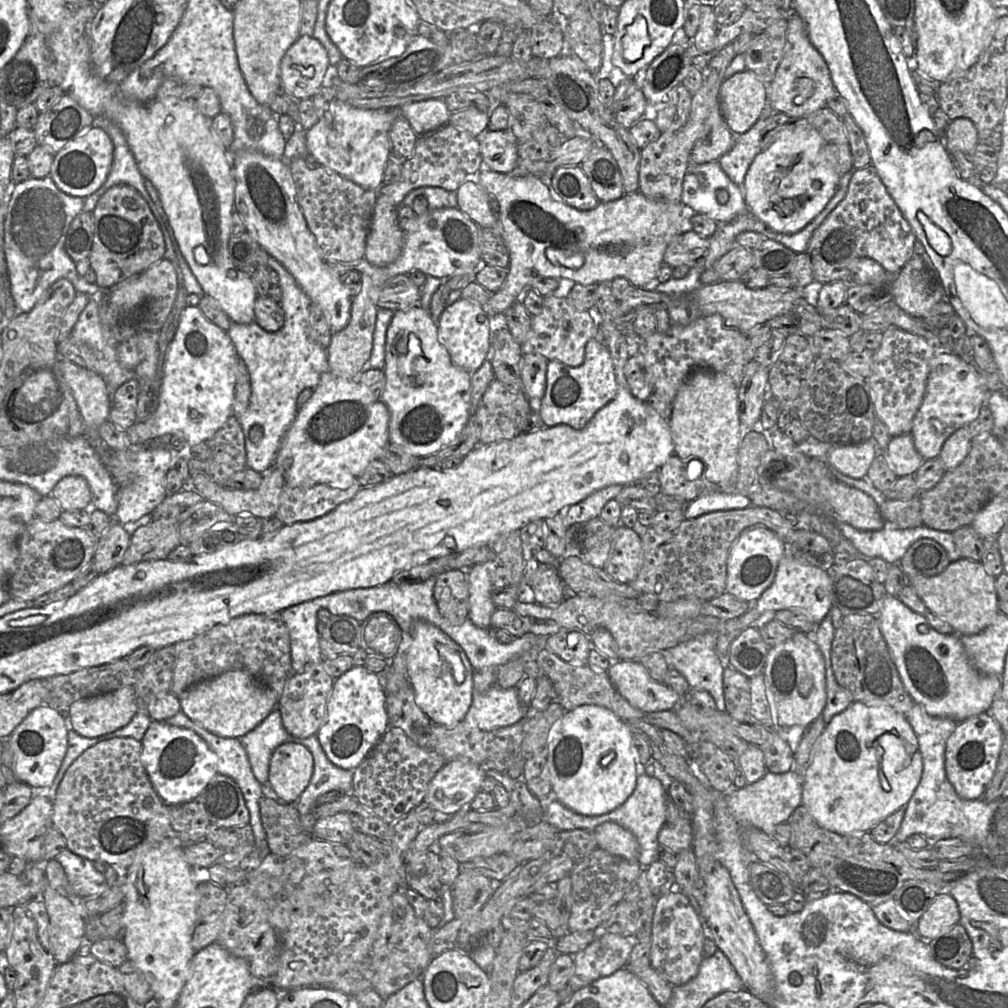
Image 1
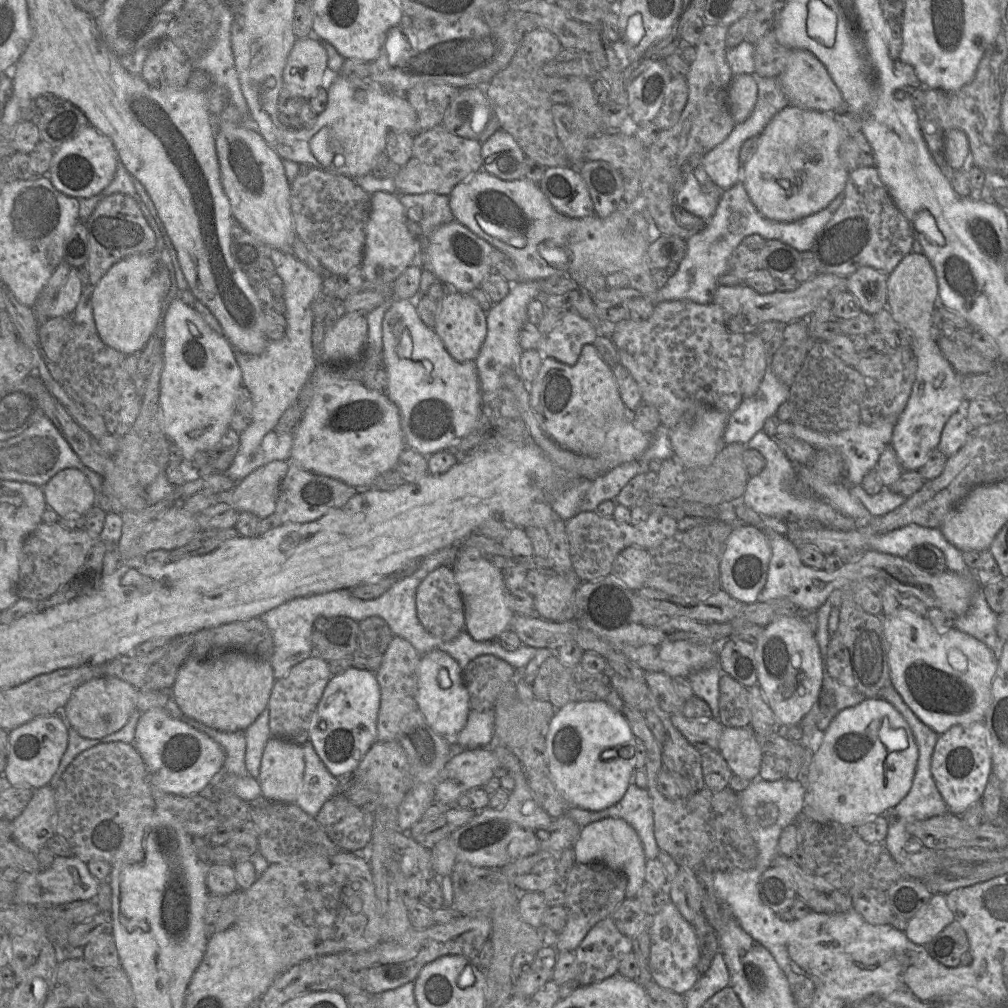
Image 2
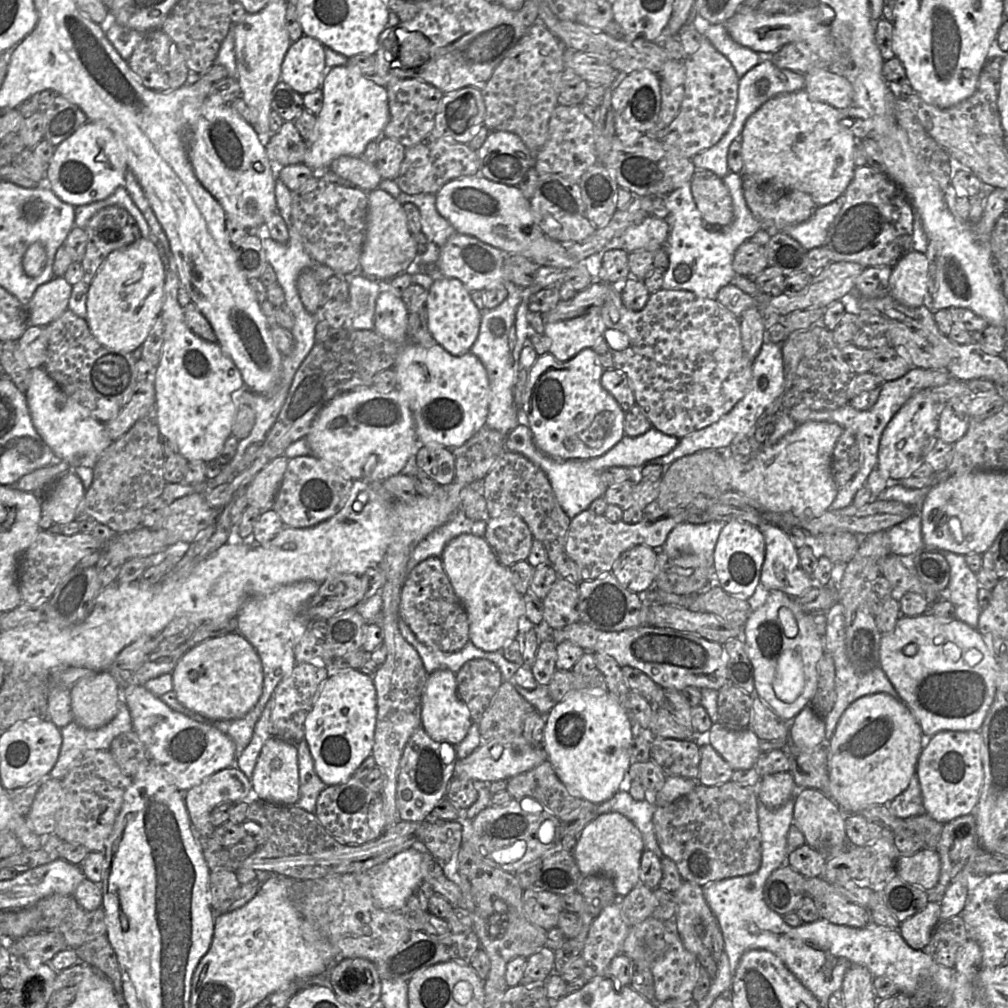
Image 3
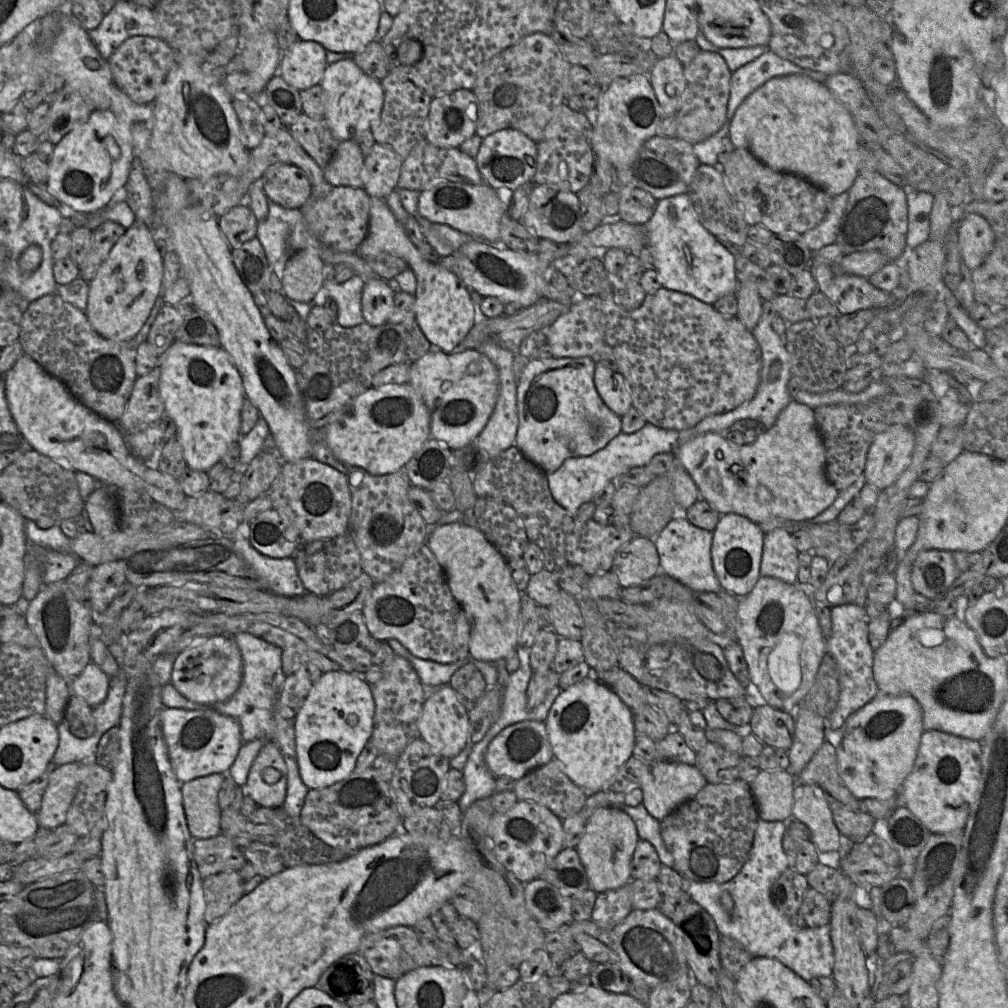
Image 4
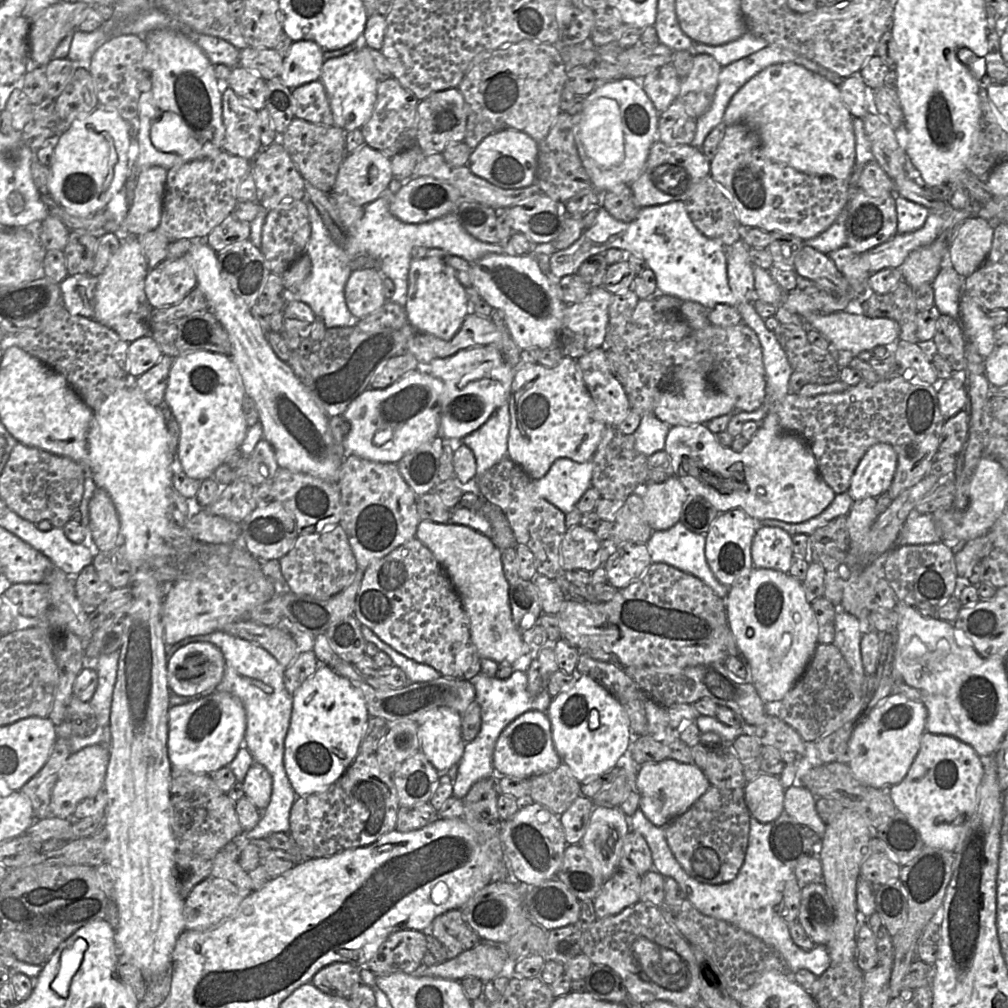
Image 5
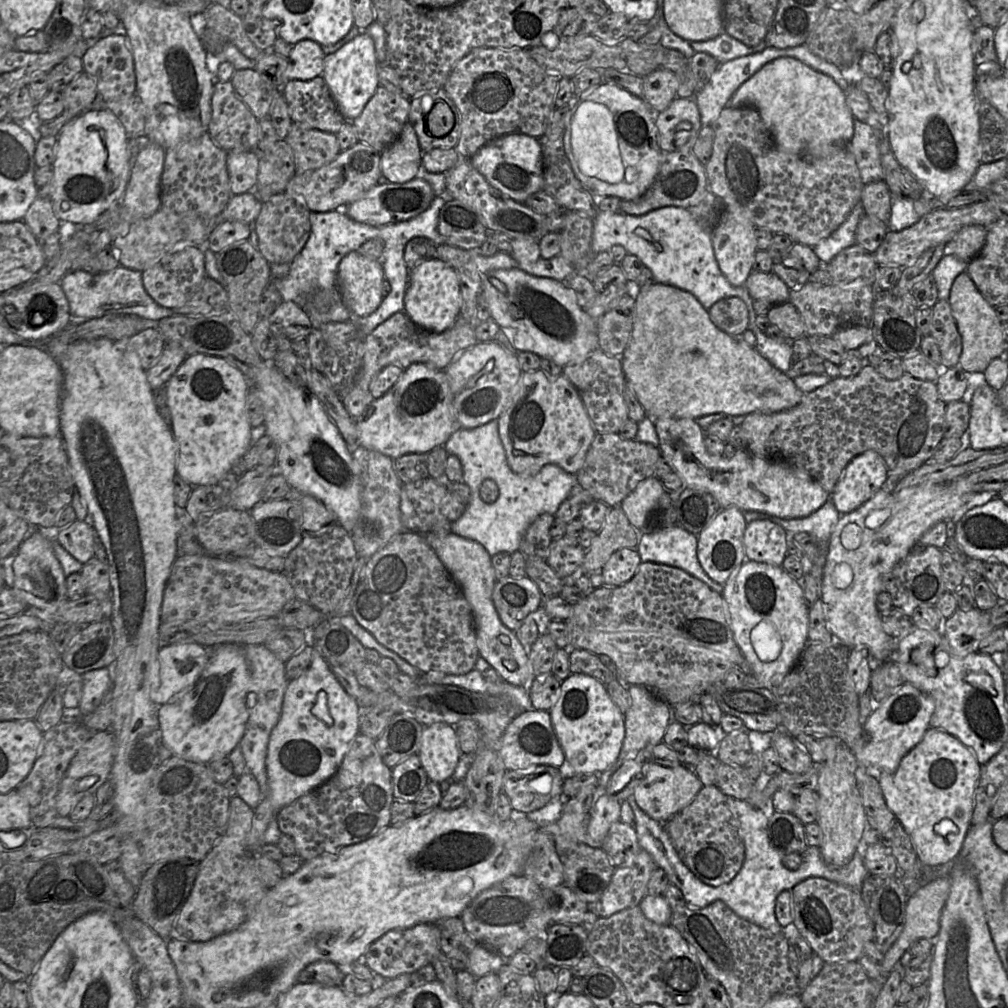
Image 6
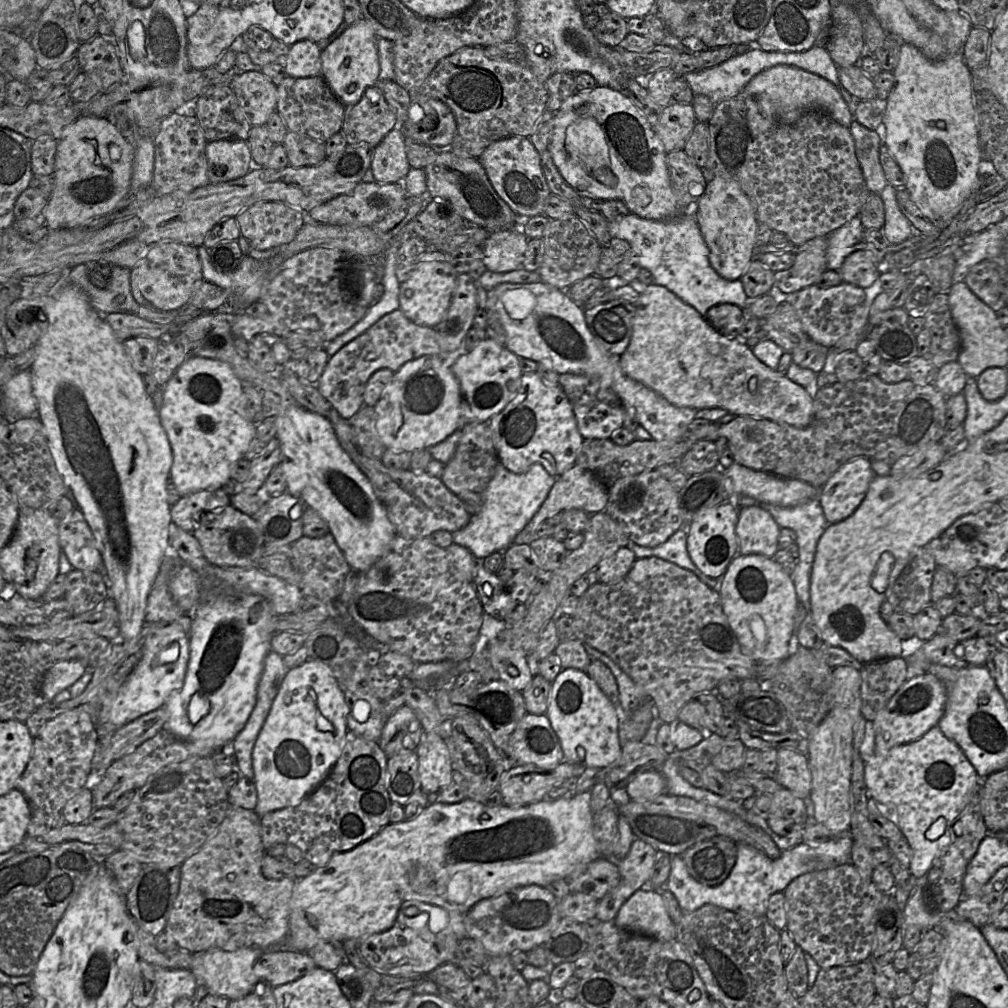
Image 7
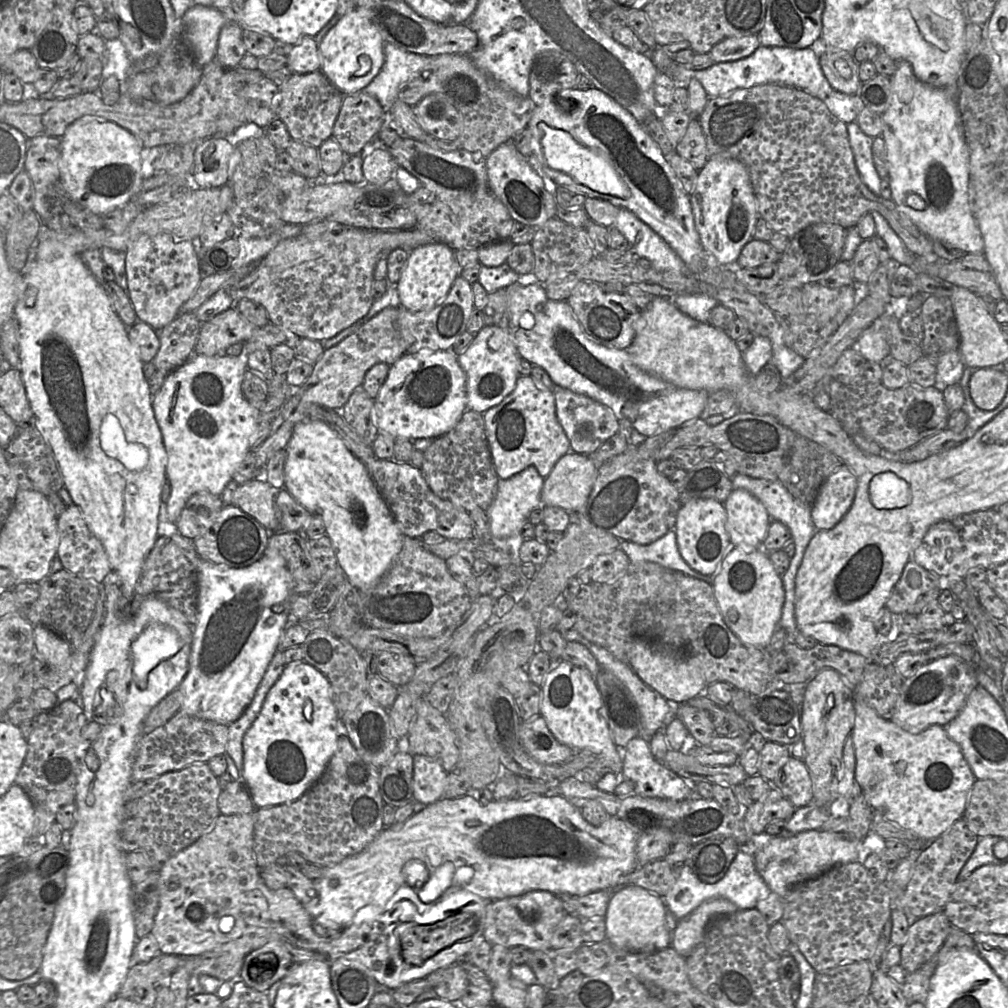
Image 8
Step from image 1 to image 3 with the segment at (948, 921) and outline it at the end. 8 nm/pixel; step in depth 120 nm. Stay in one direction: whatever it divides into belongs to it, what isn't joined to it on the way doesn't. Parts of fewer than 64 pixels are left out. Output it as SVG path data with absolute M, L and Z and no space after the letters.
M928 901L924 910L900 924L899 933L911 948L925 949L935 928L942 921L940 912L940 903Z

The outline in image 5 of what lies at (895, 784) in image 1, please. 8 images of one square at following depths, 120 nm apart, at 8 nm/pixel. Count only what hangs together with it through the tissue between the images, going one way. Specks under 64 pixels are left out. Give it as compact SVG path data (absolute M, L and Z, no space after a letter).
M896 692L887 696L851 735L847 756L853 776L862 784L874 788L890 787L901 782L919 751L927 716L927 708L922 702Z

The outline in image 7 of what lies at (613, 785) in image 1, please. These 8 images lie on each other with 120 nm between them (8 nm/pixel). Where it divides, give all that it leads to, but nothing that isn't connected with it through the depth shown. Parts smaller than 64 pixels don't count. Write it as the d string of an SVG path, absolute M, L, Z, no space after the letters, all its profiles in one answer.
M563 669L552 682L546 716L554 730L564 760L587 768L609 768L621 757L615 705L585 672Z

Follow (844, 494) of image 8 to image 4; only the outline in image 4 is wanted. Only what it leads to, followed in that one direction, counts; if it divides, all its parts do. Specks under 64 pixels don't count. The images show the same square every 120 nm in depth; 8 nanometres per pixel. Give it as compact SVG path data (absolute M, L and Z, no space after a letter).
M895 424L878 434L867 453L865 481L882 491L900 477L911 462L915 438L913 431Z

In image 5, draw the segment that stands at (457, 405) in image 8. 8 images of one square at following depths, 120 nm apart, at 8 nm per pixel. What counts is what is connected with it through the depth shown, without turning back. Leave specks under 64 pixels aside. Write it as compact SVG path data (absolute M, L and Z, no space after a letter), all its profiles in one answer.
M417 369L409 372L408 374L406 374L405 376L403 376L402 378L400 378L399 380L397 380L396 382L394 382L392 385L388 386L385 389L368 388L349 405L347 410L342 415L349 423L349 432L347 433L344 439L344 448L346 449L346 455L353 454L373 462L396 464L406 454L418 449L423 444L429 442L433 438L440 435L440 413L441 413L441 384L436 378L434 378L424 369Z

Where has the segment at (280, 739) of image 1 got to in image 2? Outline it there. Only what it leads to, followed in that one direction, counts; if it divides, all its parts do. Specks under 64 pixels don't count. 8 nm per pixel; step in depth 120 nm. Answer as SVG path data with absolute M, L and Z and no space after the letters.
M269 707L265 708L257 719L245 730L246 753L245 766L253 778L258 778L263 750L272 737L269 728Z

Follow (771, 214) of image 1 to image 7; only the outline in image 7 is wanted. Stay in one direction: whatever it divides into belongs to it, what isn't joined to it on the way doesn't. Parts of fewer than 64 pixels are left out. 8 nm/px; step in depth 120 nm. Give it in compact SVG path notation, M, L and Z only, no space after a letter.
M776 65L755 75L741 91L751 95L758 103L762 114L784 123L793 123L808 111L819 110L830 115L839 124L850 127L854 114L840 92L828 80L788 65Z

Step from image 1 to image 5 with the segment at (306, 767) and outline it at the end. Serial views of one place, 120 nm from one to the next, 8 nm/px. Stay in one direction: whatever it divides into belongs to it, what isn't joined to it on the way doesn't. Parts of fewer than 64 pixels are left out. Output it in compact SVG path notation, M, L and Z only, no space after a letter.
M253 762L242 784L245 796L263 811L268 806L272 794L272 777L268 770Z

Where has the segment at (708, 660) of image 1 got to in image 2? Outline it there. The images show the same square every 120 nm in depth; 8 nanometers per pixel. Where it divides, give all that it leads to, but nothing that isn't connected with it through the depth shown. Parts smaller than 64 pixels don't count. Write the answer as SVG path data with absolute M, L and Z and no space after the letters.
M719 659L719 666L697 671L689 676L694 695L708 703L714 719L719 719L719 680L721 675Z

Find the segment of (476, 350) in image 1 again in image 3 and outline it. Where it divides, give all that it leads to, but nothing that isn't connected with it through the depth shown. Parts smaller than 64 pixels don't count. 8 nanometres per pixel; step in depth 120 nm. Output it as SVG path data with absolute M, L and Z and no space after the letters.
M438 276L428 289L425 304L428 328L437 344L454 356L470 352L477 340L482 313L471 298L471 292L458 279Z

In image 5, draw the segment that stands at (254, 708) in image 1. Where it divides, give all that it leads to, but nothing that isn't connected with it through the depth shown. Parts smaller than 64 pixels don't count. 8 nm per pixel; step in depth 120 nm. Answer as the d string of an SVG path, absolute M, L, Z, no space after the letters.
M195 641L179 648L167 660L167 680L170 692L184 697L207 695L222 681L225 659L221 650L212 643Z

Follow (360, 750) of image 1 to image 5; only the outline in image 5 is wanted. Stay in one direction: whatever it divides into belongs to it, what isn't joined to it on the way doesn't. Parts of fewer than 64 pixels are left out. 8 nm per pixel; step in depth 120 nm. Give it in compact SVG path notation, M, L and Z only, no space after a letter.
M319 664L315 673L292 695L290 725L284 742L284 767L297 796L323 791L341 778L360 751L369 717L362 691L331 667Z

